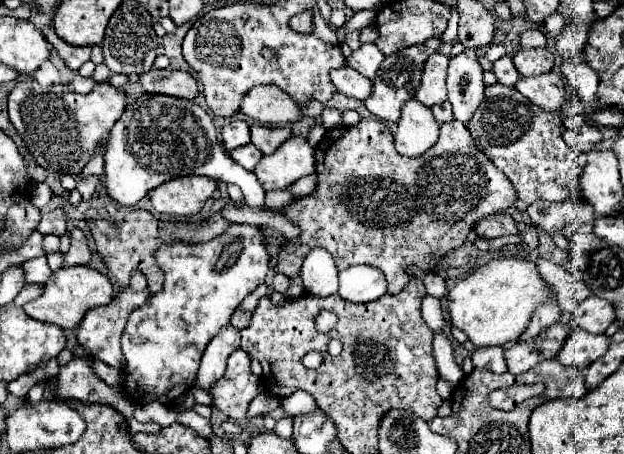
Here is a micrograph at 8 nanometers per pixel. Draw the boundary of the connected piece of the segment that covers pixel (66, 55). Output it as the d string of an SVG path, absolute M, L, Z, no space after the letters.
M44 23L44 29L42 29L42 31L44 31L48 43L58 51L58 55L66 61L66 65L68 65L70 69L80 69L80 65L90 59L90 47L76 47L76 45L70 45L70 43L62 41L62 39L54 33L54 29L52 29L50 23Z

